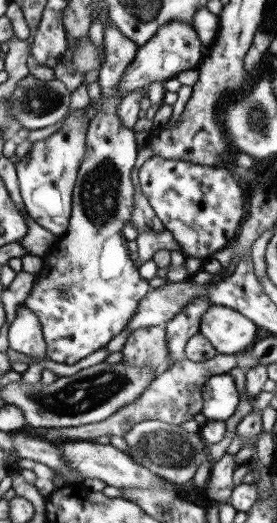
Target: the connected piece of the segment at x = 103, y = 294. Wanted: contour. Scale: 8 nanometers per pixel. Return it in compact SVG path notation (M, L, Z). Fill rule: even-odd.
M111 23L110 26L106 26L106 28L103 29L102 45L105 50L105 60L99 69L97 81L98 86L100 86L100 94L102 94L102 100L104 100L104 103L102 103L102 107L96 111L96 115L90 119L90 123L87 124L87 131L85 132L86 152L84 152L84 158L82 158L82 162L80 162L80 166L78 166L77 174L75 176L76 180L74 188L72 189L71 211L68 226L62 236L59 236L54 244L48 248L45 255L41 257L44 268L39 270L38 276L34 276L34 284L32 284L27 297L23 301L24 306L26 306L32 314L35 314L40 322L42 338L44 339L45 356L52 362L58 364L76 364L78 360L82 360L82 358L86 358L86 356L92 354L92 352L106 346L108 341L112 340L112 337L116 336L116 334L128 324L128 320L133 318L134 314L136 314L136 310L138 310L138 302L140 302L140 299L148 292L148 282L140 278L138 268L134 266L132 260L130 260L128 256L129 251L128 248L126 248L126 240L124 240L124 236L122 236L122 226L130 224L130 222L128 222L128 217L130 217L130 211L132 211L133 206L133 180L131 179L131 170L135 161L137 147L133 130L128 129L128 127L120 121L120 117L116 115L116 108L118 108L118 104L120 104L122 98L122 93L118 91L118 84L120 84L120 78L122 78L124 70L127 70L127 67L132 63L138 47L132 42L132 40L126 38L118 28L112 26Z

